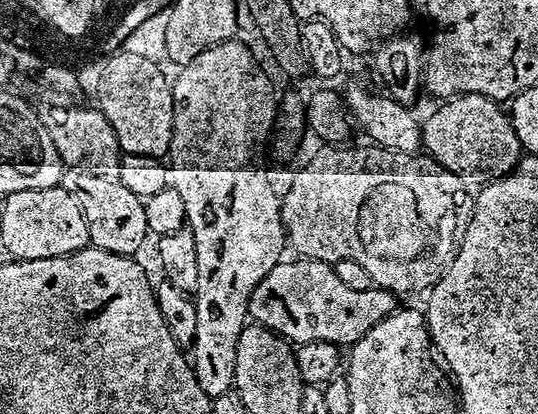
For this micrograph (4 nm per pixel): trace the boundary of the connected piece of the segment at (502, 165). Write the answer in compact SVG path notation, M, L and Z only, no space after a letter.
M460 94L444 102L440 111L435 111L426 120L422 120L423 147L426 154L437 159L439 164L462 179L475 185L486 185L494 180L510 175L521 162L521 148L519 138L513 129L508 112L497 105L496 100L486 99L484 95Z

